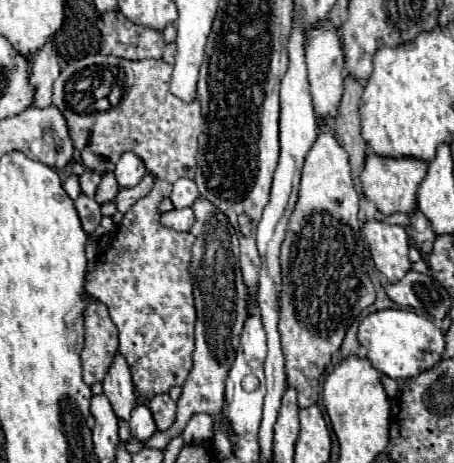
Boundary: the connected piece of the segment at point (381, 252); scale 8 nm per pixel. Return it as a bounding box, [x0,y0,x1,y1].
[365,222,409,284]

